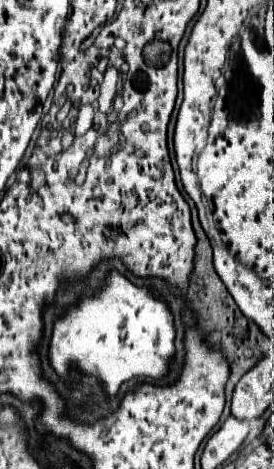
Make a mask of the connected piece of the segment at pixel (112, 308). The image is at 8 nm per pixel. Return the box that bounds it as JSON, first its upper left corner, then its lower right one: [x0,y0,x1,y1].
[49,271,175,395]

